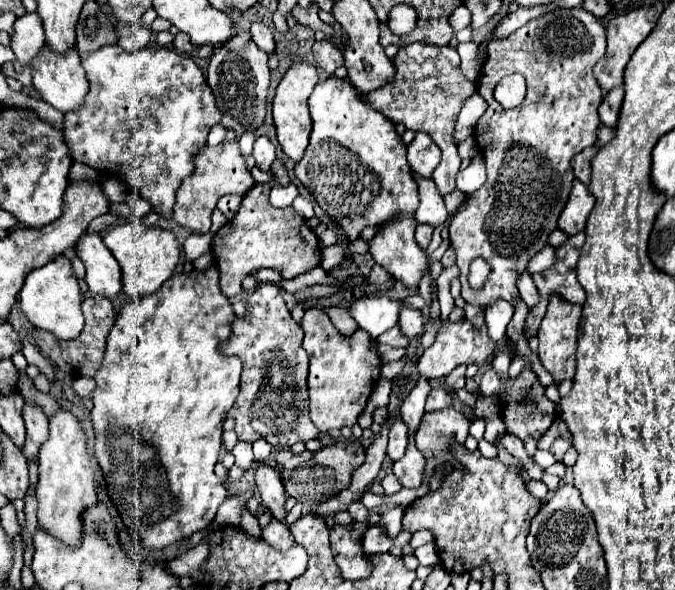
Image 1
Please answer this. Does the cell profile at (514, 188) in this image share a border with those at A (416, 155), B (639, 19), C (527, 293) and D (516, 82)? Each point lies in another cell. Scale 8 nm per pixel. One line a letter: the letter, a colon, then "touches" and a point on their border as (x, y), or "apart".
A: apart
B: touches (598, 60)
C: touches (515, 283)
D: touches (524, 96)

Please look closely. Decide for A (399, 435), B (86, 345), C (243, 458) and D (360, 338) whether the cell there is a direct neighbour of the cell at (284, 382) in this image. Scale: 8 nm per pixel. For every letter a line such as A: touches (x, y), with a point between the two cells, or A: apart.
A: apart
B: apart
C: touches (244, 442)
D: touches (306, 380)

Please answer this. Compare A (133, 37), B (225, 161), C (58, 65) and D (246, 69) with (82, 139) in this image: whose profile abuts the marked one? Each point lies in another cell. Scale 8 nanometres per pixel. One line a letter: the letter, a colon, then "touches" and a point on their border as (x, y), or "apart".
A: touches (128, 50)
B: touches (184, 179)
C: touches (86, 92)
D: touches (212, 92)

